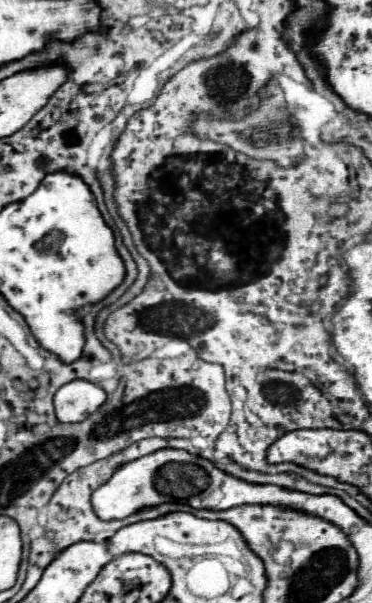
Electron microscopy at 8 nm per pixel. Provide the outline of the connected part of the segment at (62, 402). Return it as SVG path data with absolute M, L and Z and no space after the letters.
M82 379L62 385L58 389L58 395L54 395L56 415L58 415L58 421L62 423L84 421L104 401L106 401L106 393L98 385Z

